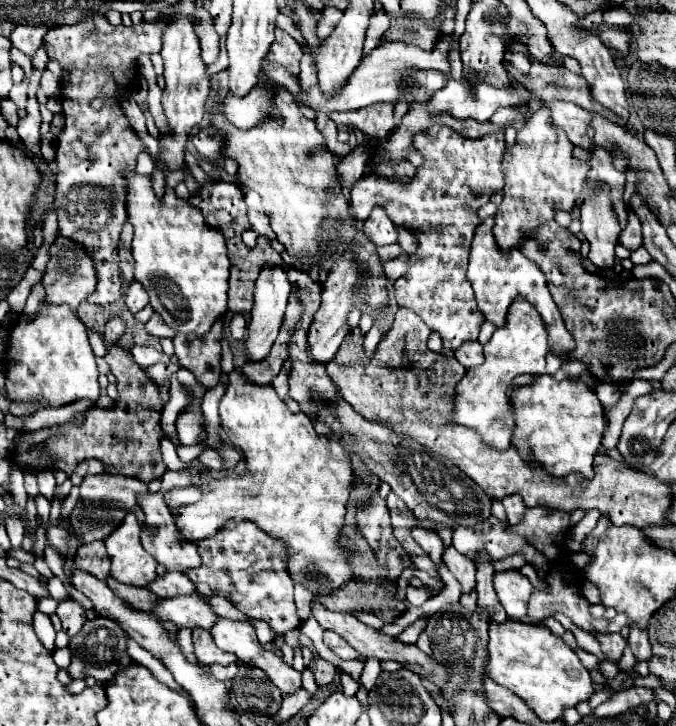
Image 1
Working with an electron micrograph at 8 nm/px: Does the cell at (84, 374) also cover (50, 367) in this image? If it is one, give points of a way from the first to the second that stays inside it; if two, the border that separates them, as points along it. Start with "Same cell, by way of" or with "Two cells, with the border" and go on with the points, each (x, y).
Same cell, by way of (67, 372)

